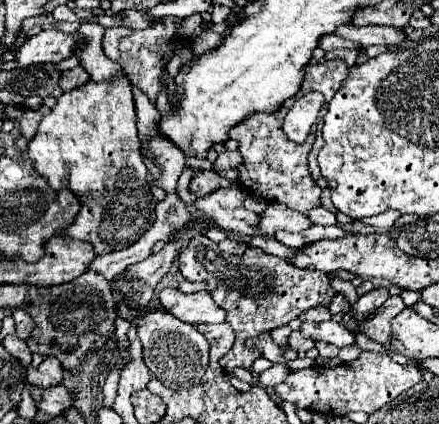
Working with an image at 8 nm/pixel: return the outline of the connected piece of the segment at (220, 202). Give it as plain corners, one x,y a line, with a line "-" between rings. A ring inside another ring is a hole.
232,183
228,189
218,189
208,197
196,201
196,207
216,221
224,231
236,231
244,235
262,235
258,229
260,215
246,211
242,201
246,199
246,189
242,183

